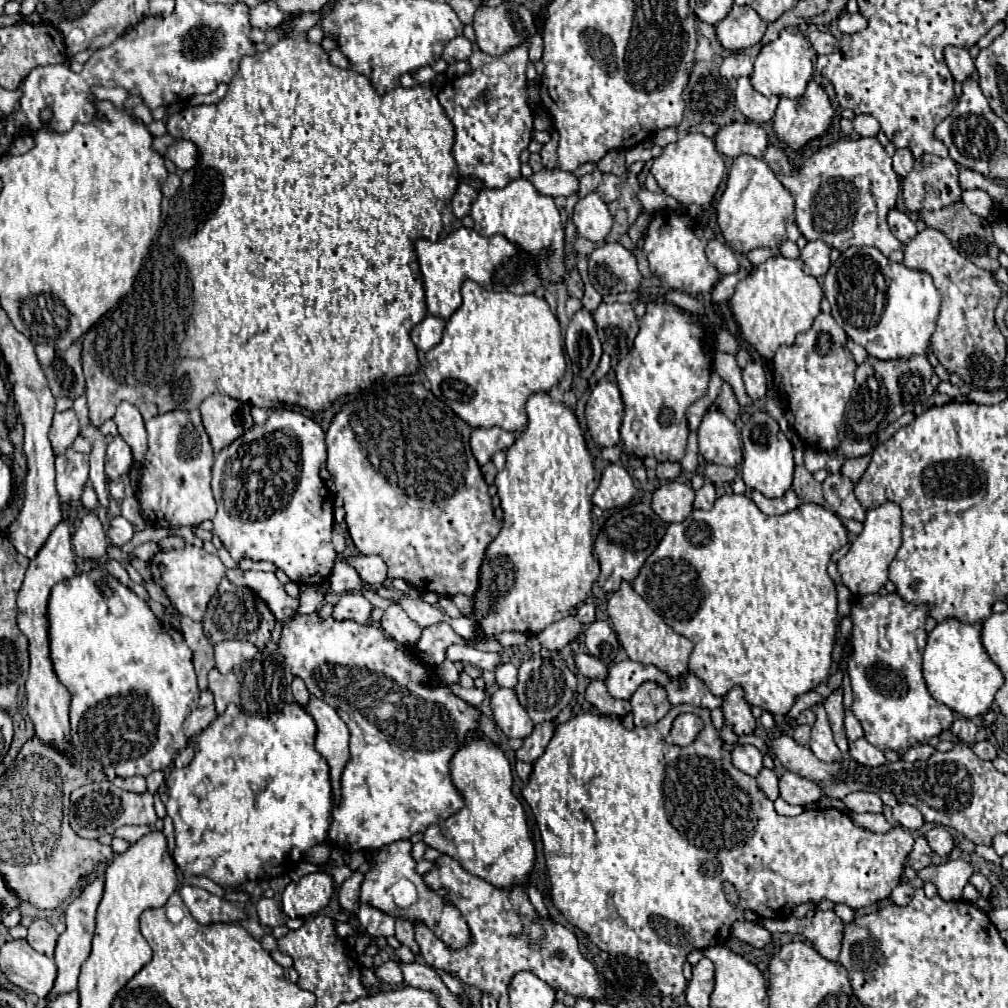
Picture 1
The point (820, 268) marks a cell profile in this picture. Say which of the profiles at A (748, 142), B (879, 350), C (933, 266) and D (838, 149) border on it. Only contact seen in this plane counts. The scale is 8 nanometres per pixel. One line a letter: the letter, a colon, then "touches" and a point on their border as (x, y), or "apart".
A: apart
B: touches (826, 271)
C: apart
D: touches (821, 241)

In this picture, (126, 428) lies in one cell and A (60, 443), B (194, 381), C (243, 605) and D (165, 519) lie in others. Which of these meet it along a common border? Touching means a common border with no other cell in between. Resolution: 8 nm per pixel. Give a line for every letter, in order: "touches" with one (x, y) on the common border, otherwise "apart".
A: apart
B: touches (133, 405)
C: apart
D: touches (146, 443)

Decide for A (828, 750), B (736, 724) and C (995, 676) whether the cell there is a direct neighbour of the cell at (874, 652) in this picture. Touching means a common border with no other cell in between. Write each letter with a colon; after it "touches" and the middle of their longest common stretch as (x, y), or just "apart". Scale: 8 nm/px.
A: apart
B: apart
C: touches (925, 681)

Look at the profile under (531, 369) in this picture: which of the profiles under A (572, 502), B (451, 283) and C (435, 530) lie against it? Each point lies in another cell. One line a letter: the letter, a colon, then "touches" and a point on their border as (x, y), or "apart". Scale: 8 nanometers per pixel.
A: touches (526, 411)
B: touches (485, 289)
C: touches (449, 407)

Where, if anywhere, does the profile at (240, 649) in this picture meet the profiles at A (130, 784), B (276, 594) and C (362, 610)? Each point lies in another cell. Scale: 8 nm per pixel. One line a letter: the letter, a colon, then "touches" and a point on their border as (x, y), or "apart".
A: apart
B: apart
C: apart

